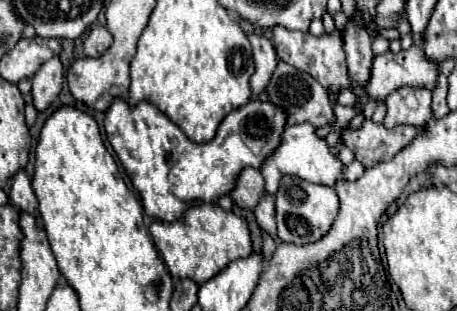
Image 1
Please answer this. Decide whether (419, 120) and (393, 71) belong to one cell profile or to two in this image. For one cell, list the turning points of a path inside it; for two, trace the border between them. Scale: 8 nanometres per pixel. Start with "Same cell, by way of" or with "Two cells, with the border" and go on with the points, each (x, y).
Two cells, with the border (384, 101), (386, 96), (405, 87), (432, 91)

